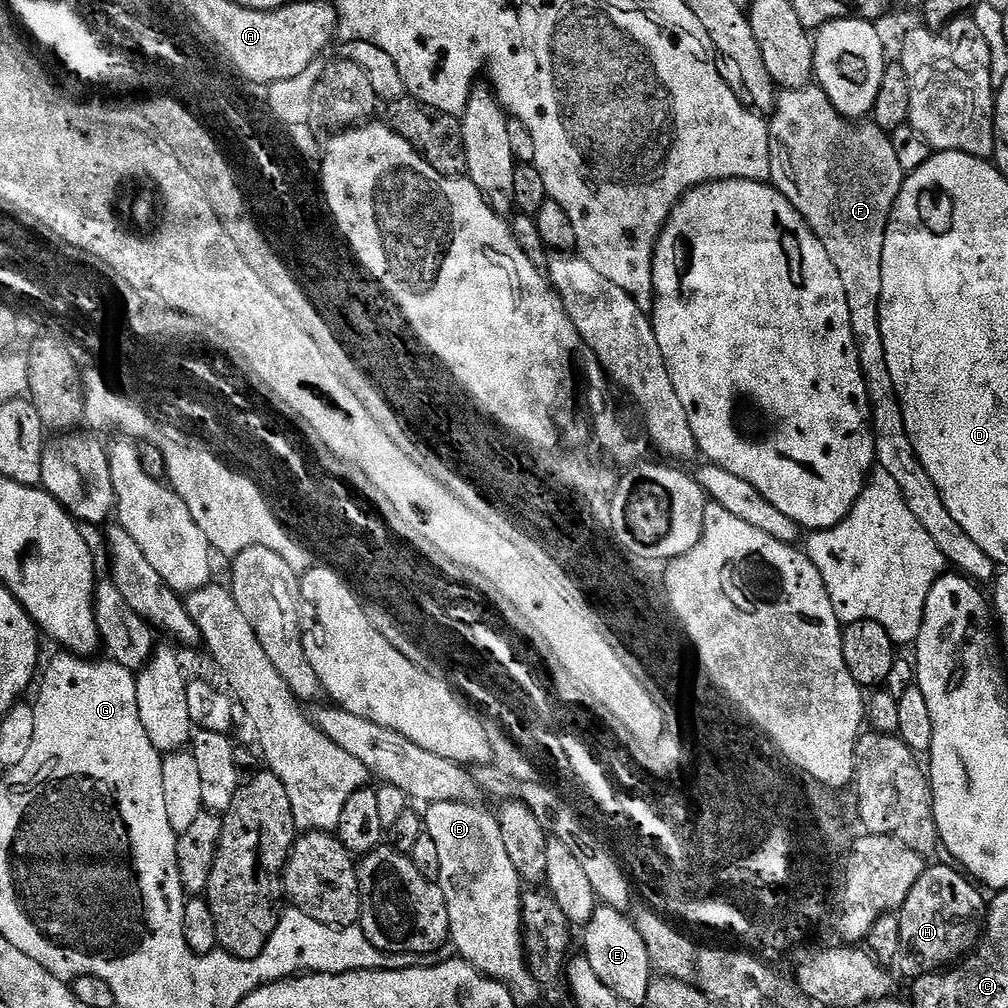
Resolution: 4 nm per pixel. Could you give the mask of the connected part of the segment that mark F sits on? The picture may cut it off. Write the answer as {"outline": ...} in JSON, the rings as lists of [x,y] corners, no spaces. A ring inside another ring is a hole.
{"outline":[[[809,86],[807,88],[789,88],[781,91],[779,95],[777,95],[775,109],[768,120],[768,137],[770,138],[770,183],[772,187],[778,189],[778,191],[792,203],[794,210],[798,210],[798,214],[801,218],[808,223],[810,230],[818,238],[818,242],[822,242],[822,246],[826,246],[826,254],[830,254],[830,262],[834,262],[834,270],[838,270],[838,278],[842,278],[842,287],[846,289],[846,306],[850,306],[850,326],[854,330],[854,342],[858,346],[858,362],[862,366],[862,374],[866,382],[868,404],[872,407],[872,418],[870,423],[872,425],[872,433],[876,435],[876,464],[878,468],[881,468],[881,470],[892,479],[889,481],[891,481],[895,487],[899,488],[900,493],[904,495],[906,506],[910,506],[910,514],[914,514],[914,518],[918,518],[918,522],[922,522],[923,528],[926,529],[926,534],[930,534],[930,538],[934,538],[934,542],[938,542],[938,550],[942,550],[942,554],[948,560],[949,565],[951,565],[957,573],[967,576],[968,579],[973,582],[981,582],[980,580],[988,580],[988,582],[995,581],[998,575],[998,565],[988,557],[986,550],[982,550],[982,546],[978,546],[978,542],[974,542],[974,538],[970,538],[970,534],[966,534],[966,530],[962,530],[962,526],[958,526],[958,522],[954,522],[954,518],[950,518],[950,510],[946,510],[946,502],[942,502],[942,494],[938,494],[938,486],[934,486],[930,474],[926,474],[926,470],[922,466],[922,462],[918,458],[918,454],[910,442],[910,434],[906,434],[906,426],[902,418],[900,403],[896,397],[894,384],[890,382],[890,374],[886,370],[886,350],[882,346],[882,330],[880,329],[882,246],[886,242],[888,220],[892,216],[892,211],[896,205],[896,199],[902,190],[904,177],[906,175],[902,170],[902,165],[898,162],[898,154],[894,154],[891,135],[876,127],[876,125],[871,122],[853,122],[847,120],[845,116],[838,114],[838,112],[834,110],[830,98],[826,98],[826,94],[821,88],[818,86]]]}

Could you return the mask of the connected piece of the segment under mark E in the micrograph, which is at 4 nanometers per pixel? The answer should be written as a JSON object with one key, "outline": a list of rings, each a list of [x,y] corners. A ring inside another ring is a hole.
{"outline":[[[605,906],[597,907],[588,924],[583,929],[584,948],[582,954],[590,962],[594,974],[610,986],[622,1002],[630,1002],[634,1006],[643,1006],[646,994],[654,979],[652,959],[642,942],[642,934],[635,928],[631,919],[623,911]]]}

